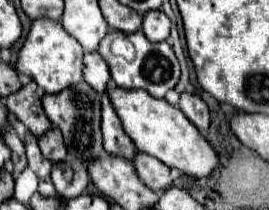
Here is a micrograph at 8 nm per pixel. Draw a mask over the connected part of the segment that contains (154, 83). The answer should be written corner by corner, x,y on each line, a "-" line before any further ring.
109,30
109,34
105,36
105,40
99,44
99,50
97,50
97,52
99,52
99,54
103,56
103,60
109,64
111,78
115,80
115,84
117,84
119,88
125,88
125,90
137,90
137,88
141,88
141,90
147,90
147,92
149,92
151,96
155,96
155,98
163,98
167,90
175,88
175,84
179,82
179,62
177,62
175,54
173,54
173,48
171,48
167,42
157,42
157,44
153,44
153,42
149,42
149,40
143,36
143,32
129,34
127,38
133,42
137,54
135,54
135,60
127,62
127,60
123,60
123,58
119,58
119,56
113,56
111,50
109,50
111,40
117,38
117,36
119,36
119,32
115,34
115,30

